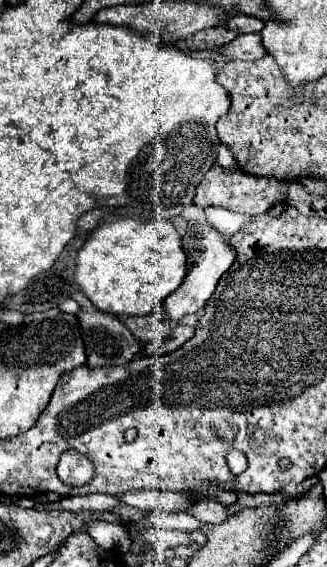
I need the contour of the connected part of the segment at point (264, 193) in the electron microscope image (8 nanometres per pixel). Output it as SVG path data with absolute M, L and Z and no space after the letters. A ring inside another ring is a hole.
M219 165L207 171L203 181L197 185L197 193L193 197L193 205L197 205L199 209L223 207L243 215L267 213L279 201L285 201L285 183L279 183L273 177L255 177L243 171L223 171Z

